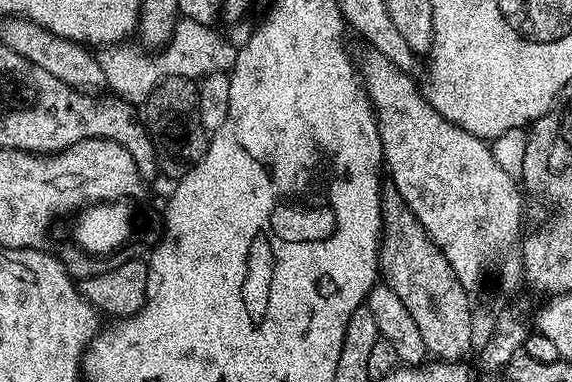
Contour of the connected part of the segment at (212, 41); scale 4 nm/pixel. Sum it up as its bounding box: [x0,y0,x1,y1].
[101,17,238,105]

